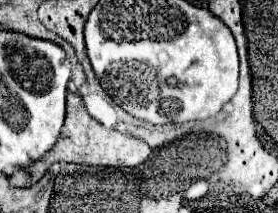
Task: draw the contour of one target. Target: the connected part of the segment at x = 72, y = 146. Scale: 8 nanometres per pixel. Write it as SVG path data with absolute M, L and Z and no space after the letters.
M68 93L66 97L66 121L60 133L58 143L54 145L54 149L40 159L34 167L30 167L30 173L34 171L46 171L46 167L50 163L56 161L66 161L66 163L80 163L80 165L104 165L104 163L144 163L150 157L152 149L148 147L148 143L134 139L134 137L126 137L118 131L110 131L104 125L100 125L96 119L92 119L86 111L86 105L82 101L80 95L76 93Z

